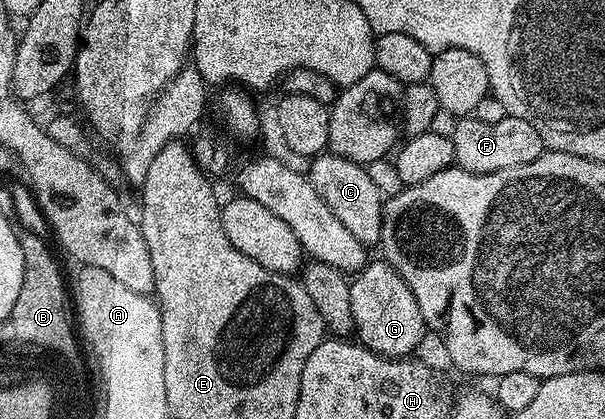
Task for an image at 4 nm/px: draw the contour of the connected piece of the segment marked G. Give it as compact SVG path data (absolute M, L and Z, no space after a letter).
M385 260L367 261L366 265L353 275L350 282L350 315L354 321L353 333L358 333L355 334L357 341L386 358L405 358L413 355L414 349L422 342L422 333L427 333L428 330L420 312L420 304L416 304L416 296L412 296L412 288L408 288L405 280Z

